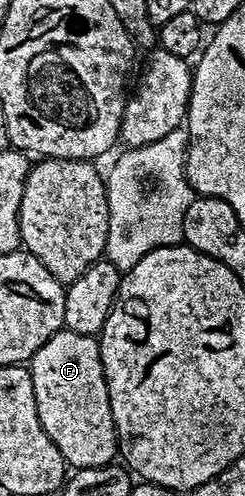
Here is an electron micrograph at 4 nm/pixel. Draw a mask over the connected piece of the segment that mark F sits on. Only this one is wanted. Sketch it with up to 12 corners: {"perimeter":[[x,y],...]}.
{"perimeter":[[64,327],[31,356],[41,427],[68,466],[112,464],[98,340]]}

